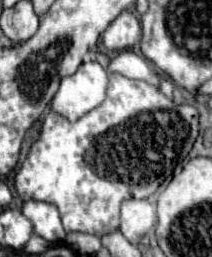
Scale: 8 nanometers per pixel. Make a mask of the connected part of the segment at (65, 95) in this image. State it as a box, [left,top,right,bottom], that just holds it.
[50,59,108,121]

